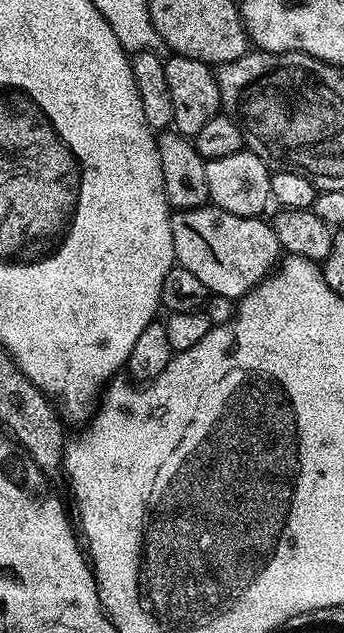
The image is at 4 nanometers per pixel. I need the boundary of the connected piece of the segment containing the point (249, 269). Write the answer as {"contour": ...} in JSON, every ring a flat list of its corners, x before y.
{"contour":[[212,204,177,210,171,217,171,240,176,265,187,268,208,288,210,295,240,300,253,290,278,265,283,251,272,225,264,217,235,216]]}

